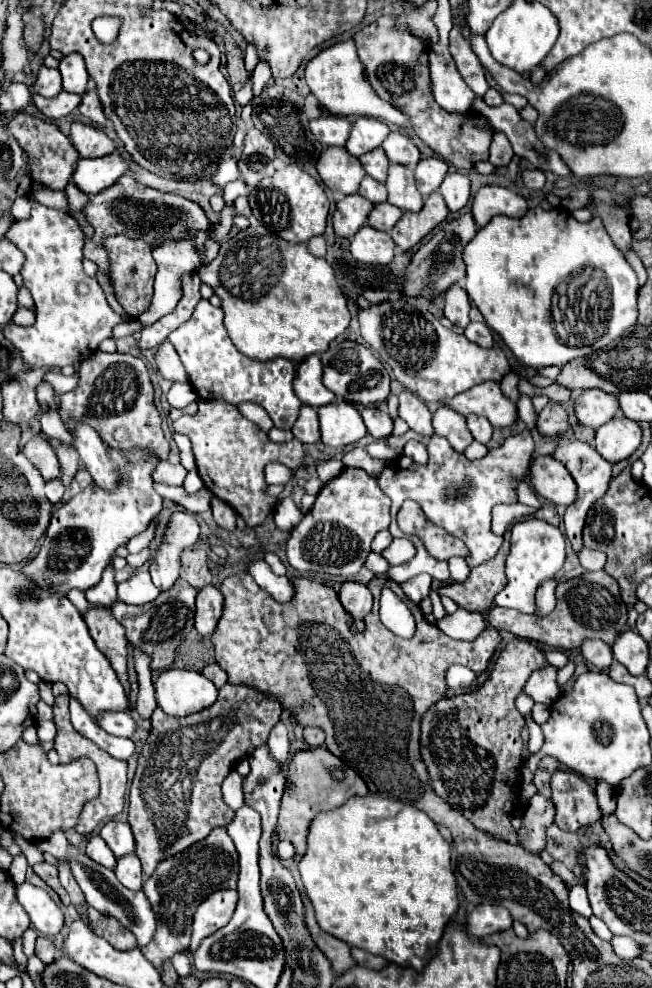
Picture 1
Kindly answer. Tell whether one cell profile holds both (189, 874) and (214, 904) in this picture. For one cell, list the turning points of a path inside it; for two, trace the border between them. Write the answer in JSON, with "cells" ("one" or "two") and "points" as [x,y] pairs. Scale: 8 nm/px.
{"cells":"two","points":[[187,951],[191,938],[193,915],[198,909],[199,903],[202,903],[215,891],[237,889]]}

